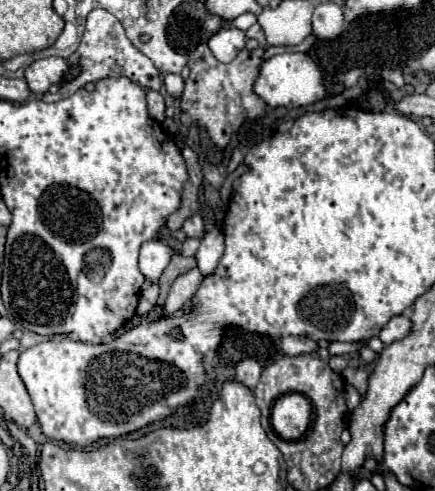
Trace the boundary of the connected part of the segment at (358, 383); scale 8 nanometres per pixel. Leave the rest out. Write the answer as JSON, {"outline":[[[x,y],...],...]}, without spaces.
{"outline":[[[366,366],[346,368],[346,370],[342,372],[342,376],[344,376],[346,382],[350,382],[350,384],[360,392],[362,398],[366,396],[366,392],[368,392],[368,376],[370,376],[370,372],[368,372]]]}

